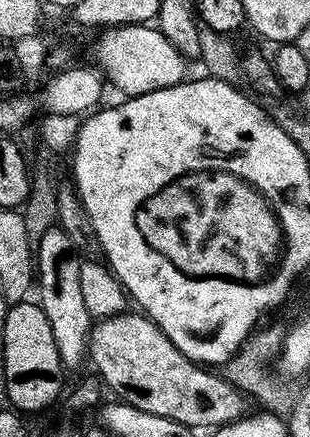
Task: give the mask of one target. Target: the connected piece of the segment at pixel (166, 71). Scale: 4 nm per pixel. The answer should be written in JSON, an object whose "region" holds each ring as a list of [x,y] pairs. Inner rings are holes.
{"region":[[[125,24],[122,28],[106,29],[100,36],[103,37],[95,44],[94,63],[105,69],[106,79],[110,83],[112,80],[124,92],[124,97],[140,96],[146,92],[184,83],[188,75],[188,61],[158,27]]]}

